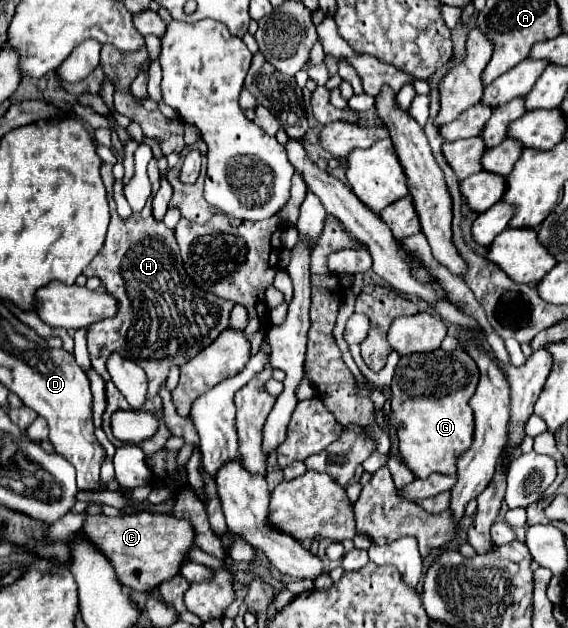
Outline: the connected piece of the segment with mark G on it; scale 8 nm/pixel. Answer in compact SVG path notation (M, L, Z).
M457 347L451 353L437 349L433 353L413 353L399 359L391 383L391 393L393 393L391 423L393 427L397 427L401 455L405 457L405 463L409 465L415 477L427 479L431 473L443 473L443 475L457 473L455 463L459 455L467 451L473 443L475 421L473 421L473 409L469 407L469 399L473 397L477 383L479 383L479 369L463 347Z

